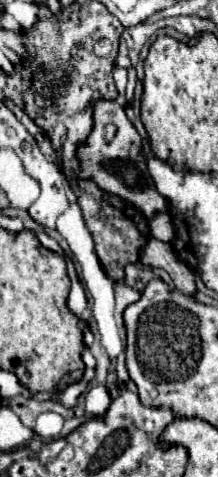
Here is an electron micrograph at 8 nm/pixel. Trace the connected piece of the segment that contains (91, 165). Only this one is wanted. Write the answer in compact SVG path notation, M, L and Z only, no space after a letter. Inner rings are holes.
M98 101L94 105L94 129L92 135L88 137L88 143L84 143L78 149L78 155L82 163L80 175L84 175L84 179L96 179L100 189L136 205L148 219L152 219L160 211L164 213L168 211L168 201L156 191L154 181L146 167L146 157L142 157L142 139L136 127L126 117L122 105L118 105L118 101ZM108 123L116 127L116 135L110 141L106 141L104 131Z

